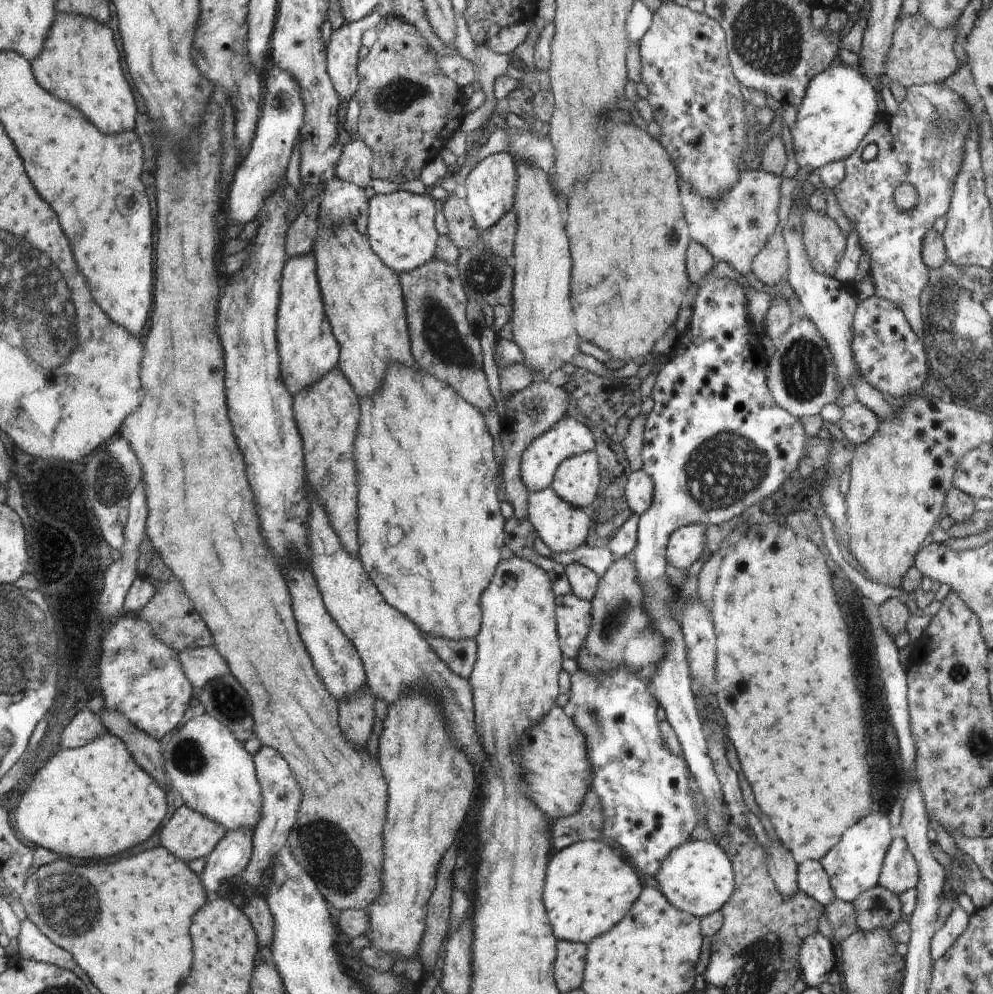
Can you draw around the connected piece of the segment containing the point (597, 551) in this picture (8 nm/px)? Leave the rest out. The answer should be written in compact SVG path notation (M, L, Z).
M582 545L572 552L552 553L551 558L562 566L572 563L584 565L597 574L599 578L608 570L608 567L618 558L612 554L609 546L591 547Z

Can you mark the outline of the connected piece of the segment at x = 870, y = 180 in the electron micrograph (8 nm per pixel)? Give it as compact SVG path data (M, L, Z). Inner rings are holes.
M939 84L910 85L906 89L906 98L898 105L898 111L893 115L885 113L881 121L869 130L856 152L843 160L845 177L833 191L842 212L855 224L859 238L867 244L867 252L871 256L869 274L874 281L875 296L898 305L914 332L922 339L925 333L924 319L928 318L928 312L925 312L928 308L922 308L922 294L930 290L929 270L924 262L924 238L932 230L936 219L946 216L950 210L955 180L965 158L965 142L973 133L974 106L970 106L967 96L960 96ZM868 144L876 144L879 151L874 160L864 161L862 151ZM902 182L912 184L918 192L917 204L910 211L899 210L894 203L894 190Z

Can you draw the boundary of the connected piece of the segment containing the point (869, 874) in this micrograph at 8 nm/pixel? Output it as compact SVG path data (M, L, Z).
M870 813L862 817L856 825L849 826L840 844L830 849L819 861L828 875L834 896L851 903L865 890L880 884L880 874L884 860L893 842L888 816Z

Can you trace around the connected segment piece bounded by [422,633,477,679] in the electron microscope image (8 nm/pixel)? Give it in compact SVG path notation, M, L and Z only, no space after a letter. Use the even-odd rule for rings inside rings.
M428 633L422 634L454 674L469 678L477 657L475 639L450 640Z

